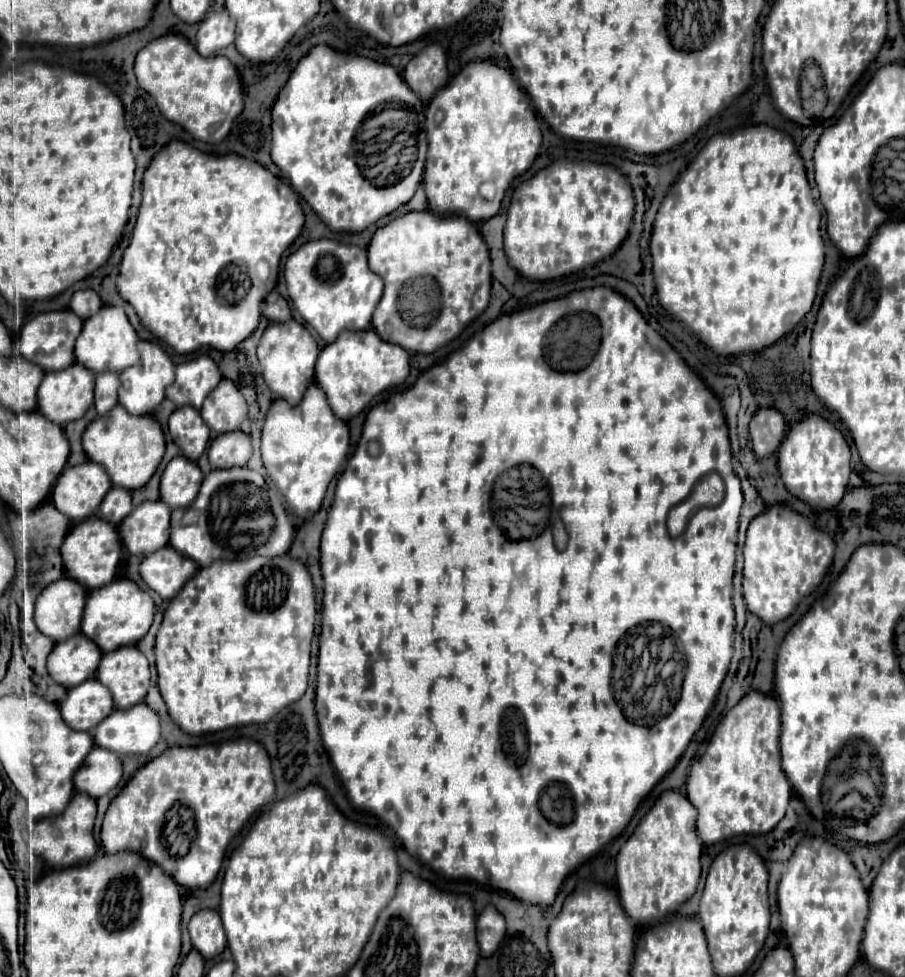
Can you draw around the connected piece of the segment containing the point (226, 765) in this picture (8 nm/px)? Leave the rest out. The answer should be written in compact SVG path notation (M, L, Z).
M233 740L217 746L173 746L139 768L109 804L101 826L101 844L107 854L119 854L123 850L143 854L143 858L161 866L165 874L171 874L179 886L193 892L197 888L207 888L215 880L231 838L257 810L269 806L273 800L275 782L271 760L259 742Z

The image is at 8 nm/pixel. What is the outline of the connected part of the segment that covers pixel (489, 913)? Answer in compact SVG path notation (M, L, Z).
M487 906L477 918L477 938L479 938L481 956L489 958L501 944L503 934L505 934L503 916L497 912L495 906Z

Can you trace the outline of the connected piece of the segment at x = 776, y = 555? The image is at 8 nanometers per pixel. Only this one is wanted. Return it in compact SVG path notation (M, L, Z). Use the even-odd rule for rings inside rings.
M771 506L751 520L743 548L743 598L751 614L773 626L785 620L795 606L809 596L833 562L835 544L829 534L813 528L805 516L787 506Z

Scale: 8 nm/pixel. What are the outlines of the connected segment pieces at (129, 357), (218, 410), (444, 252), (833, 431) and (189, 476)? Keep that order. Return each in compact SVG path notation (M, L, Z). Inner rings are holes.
M103 306L95 316L83 322L83 330L75 344L75 362L87 366L93 374L101 374L107 370L123 372L127 366L135 366L139 362L137 354L137 334L131 322L127 320L123 308L119 306Z
M223 378L219 386L209 394L207 402L203 402L201 418L217 434L237 430L247 418L247 402L237 386L231 380Z
M409 212L395 218L373 234L367 248L369 268L385 282L383 298L373 314L373 330L385 340L403 346L407 352L433 354L457 338L489 304L491 260L489 248L475 224L463 216L437 216L433 212Z
M809 416L793 424L777 450L777 458L785 488L789 494L809 504L811 510L835 510L841 504L841 498L849 486L851 452L843 434L831 422L819 416Z
M185 456L173 458L165 472L161 474L161 500L171 506L171 510L179 506L191 506L195 500L195 494L199 492L199 486L203 482L203 474L199 466Z

